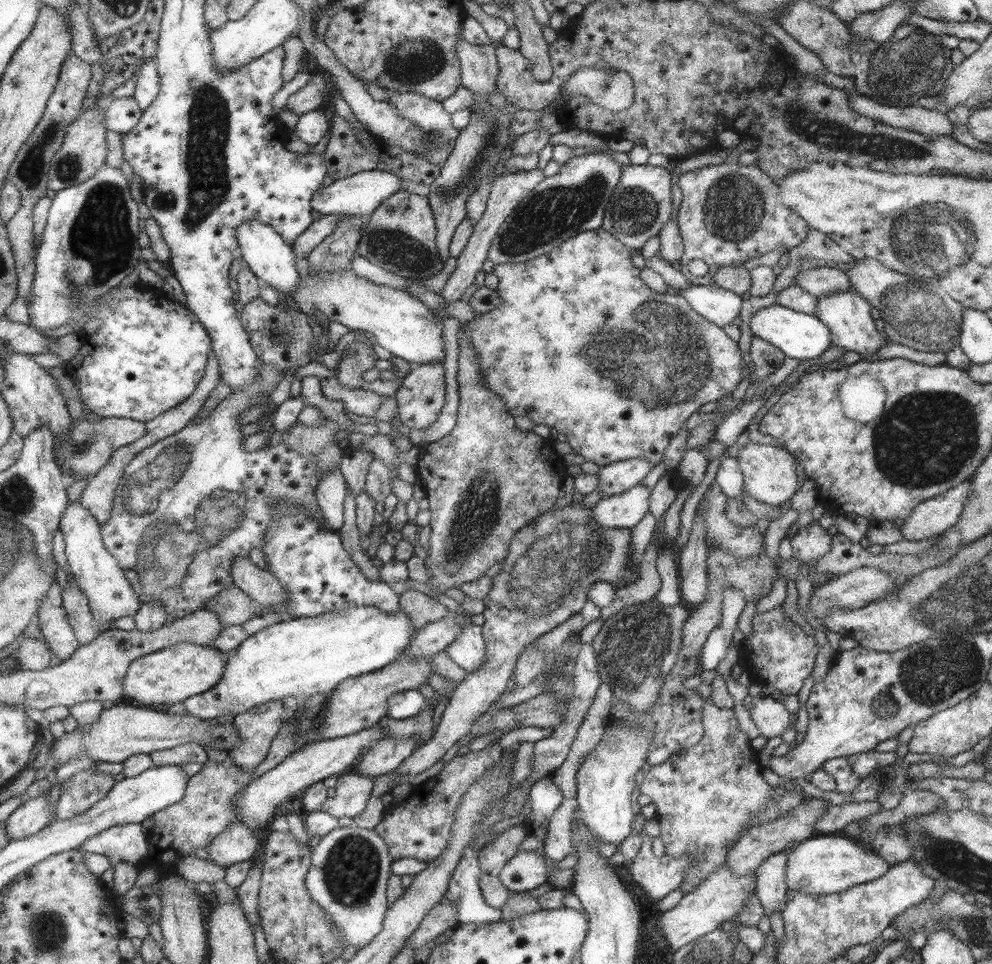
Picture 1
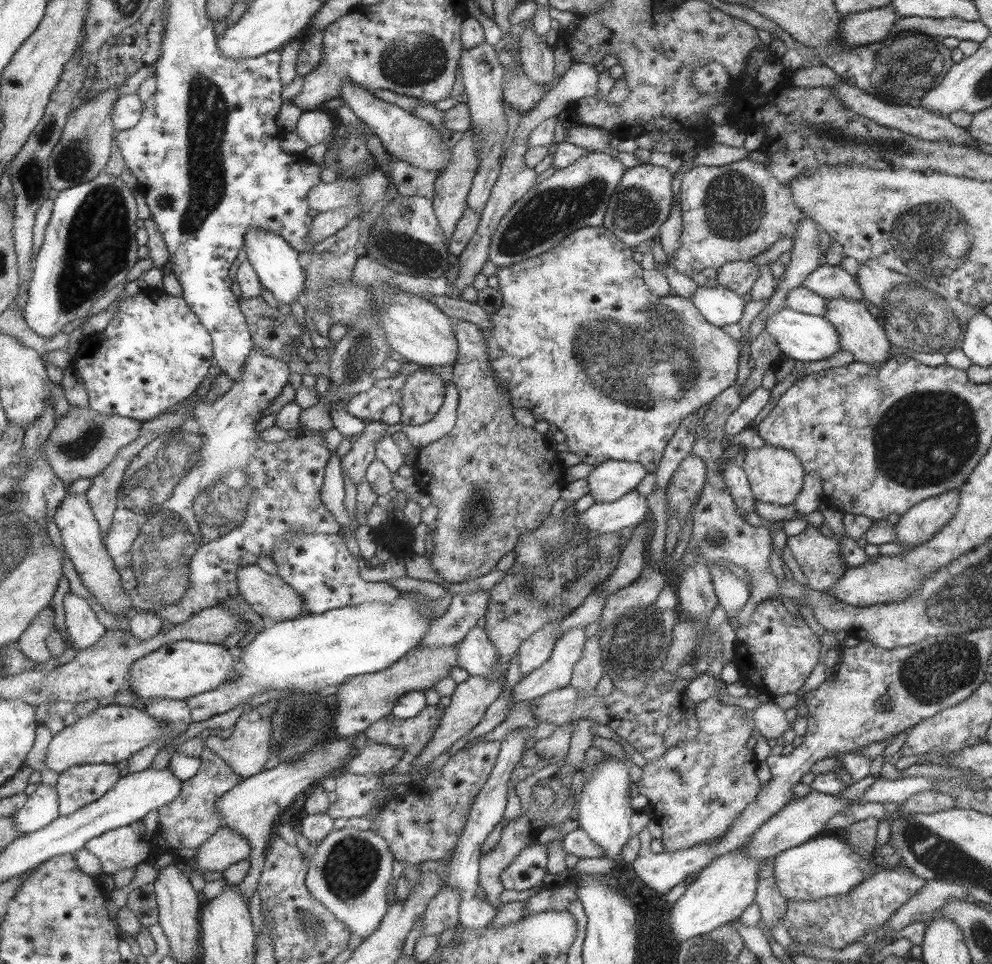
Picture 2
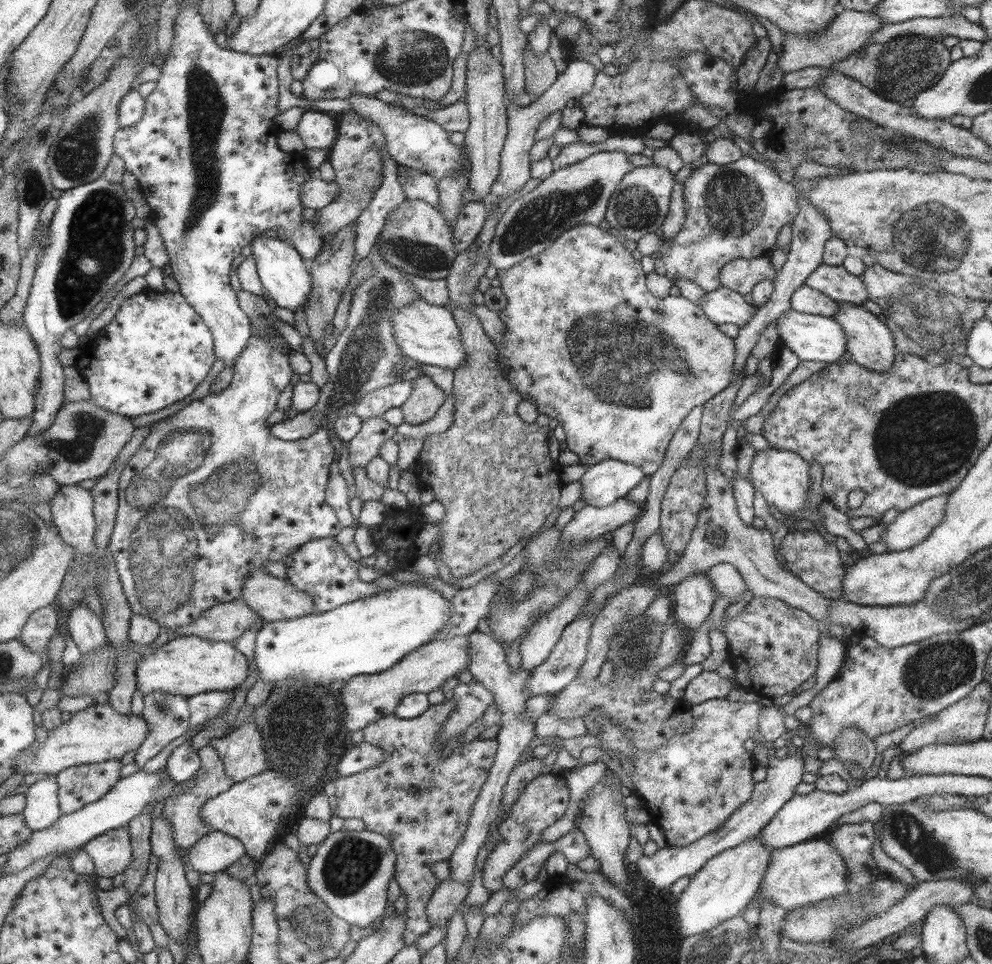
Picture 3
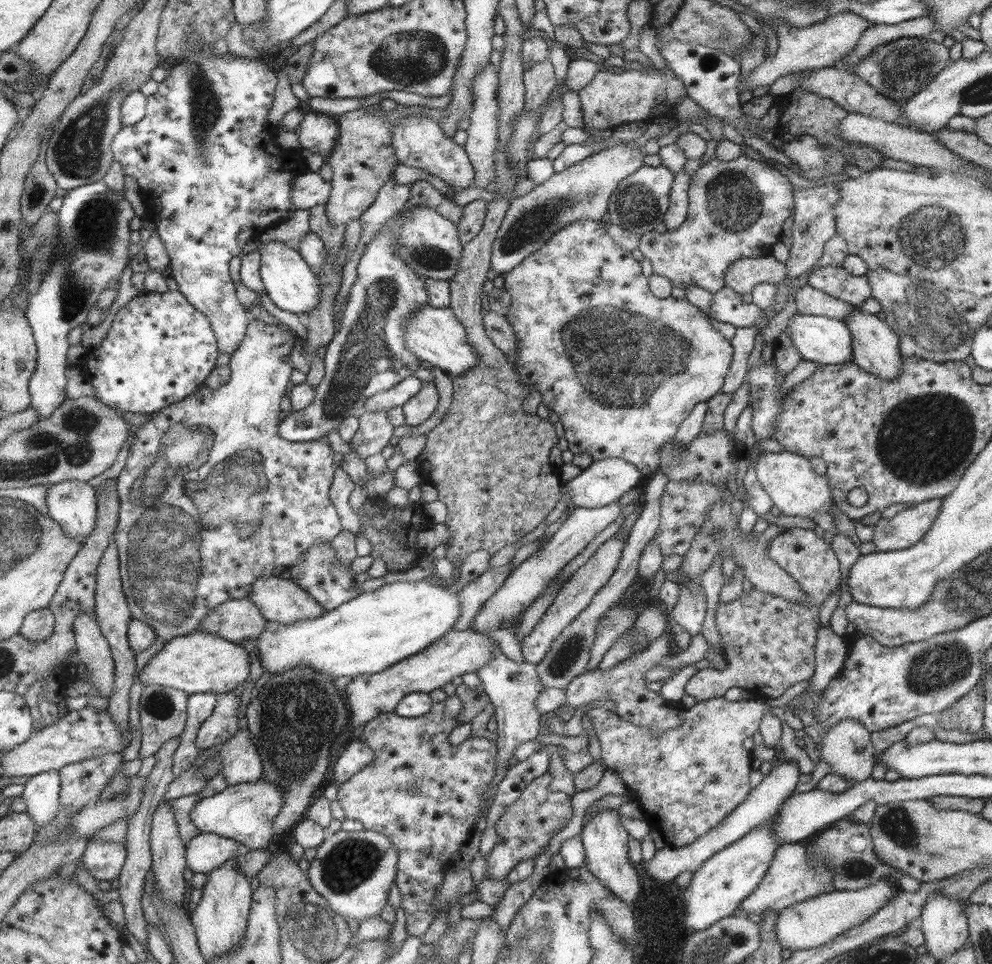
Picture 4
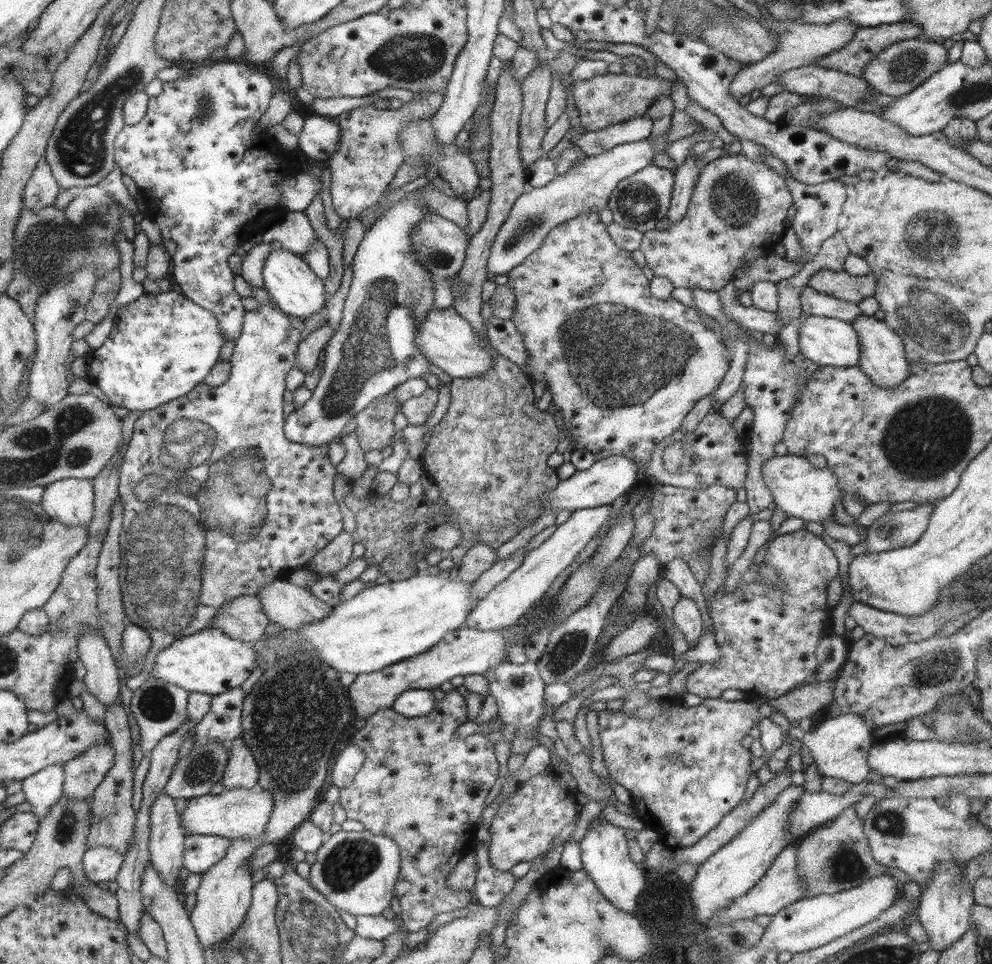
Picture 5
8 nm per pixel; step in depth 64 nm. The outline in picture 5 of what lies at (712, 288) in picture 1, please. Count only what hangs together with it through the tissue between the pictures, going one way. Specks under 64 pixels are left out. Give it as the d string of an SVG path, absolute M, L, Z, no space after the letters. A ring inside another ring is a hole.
M731 281L716 293L719 301L721 301L723 313L729 319L733 319L735 323L739 323L745 330L757 330L757 332L775 335L780 329L775 313L759 310L753 305L742 306L738 298L735 297L735 287Z

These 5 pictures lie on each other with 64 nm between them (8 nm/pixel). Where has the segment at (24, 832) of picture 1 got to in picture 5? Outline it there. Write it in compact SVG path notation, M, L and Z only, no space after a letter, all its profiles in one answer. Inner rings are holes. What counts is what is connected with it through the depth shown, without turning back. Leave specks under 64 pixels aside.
M57 763L22 781L26 800L33 805L33 813L43 821L64 795L65 765Z

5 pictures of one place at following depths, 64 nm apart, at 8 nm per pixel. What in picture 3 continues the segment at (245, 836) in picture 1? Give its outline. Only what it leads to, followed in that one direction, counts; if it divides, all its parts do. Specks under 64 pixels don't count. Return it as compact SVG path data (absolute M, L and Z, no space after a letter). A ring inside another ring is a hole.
M209 831L195 842L187 854L186 861L198 873L215 874L245 855L239 840L219 831Z

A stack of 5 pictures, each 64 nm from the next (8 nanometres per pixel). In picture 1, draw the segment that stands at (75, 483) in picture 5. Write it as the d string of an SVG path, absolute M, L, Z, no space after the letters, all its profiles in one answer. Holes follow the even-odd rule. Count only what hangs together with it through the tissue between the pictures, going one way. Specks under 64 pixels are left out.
M81 500L67 505L59 530L64 537L69 570L89 599L91 612L99 626L99 634L113 629L110 626L112 620L135 615L139 602L132 581L125 574L124 567L120 565L117 558L105 547L101 523L81 503Z

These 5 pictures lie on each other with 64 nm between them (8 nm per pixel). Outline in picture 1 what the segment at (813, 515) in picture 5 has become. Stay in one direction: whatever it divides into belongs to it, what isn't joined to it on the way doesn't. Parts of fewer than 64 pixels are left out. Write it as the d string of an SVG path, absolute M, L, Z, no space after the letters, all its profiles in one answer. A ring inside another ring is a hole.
M747 443L735 457L739 464L739 471L743 478L743 490L763 504L778 506L787 504L793 492L797 490L797 476L795 475L794 457L786 450L777 446Z

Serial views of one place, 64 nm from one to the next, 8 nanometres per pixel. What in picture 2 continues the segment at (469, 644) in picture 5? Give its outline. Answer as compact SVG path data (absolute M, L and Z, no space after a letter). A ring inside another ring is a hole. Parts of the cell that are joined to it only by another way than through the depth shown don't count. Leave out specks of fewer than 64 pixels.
M453 643L443 647L417 647L409 649L399 661L393 662L388 669L377 673L365 674L360 677L350 677L344 681L332 696L337 714L331 724L333 732L340 738L354 737L359 732L368 729L373 722L387 717L392 712L397 698L408 692L425 692L433 689L434 684L447 677L449 670L457 666L457 653Z

